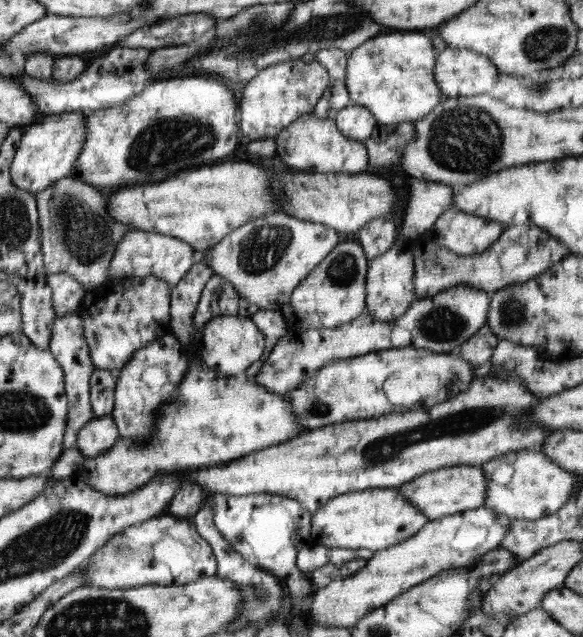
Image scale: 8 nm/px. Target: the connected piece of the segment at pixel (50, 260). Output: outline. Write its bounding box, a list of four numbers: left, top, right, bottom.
[35,173,130,290]

